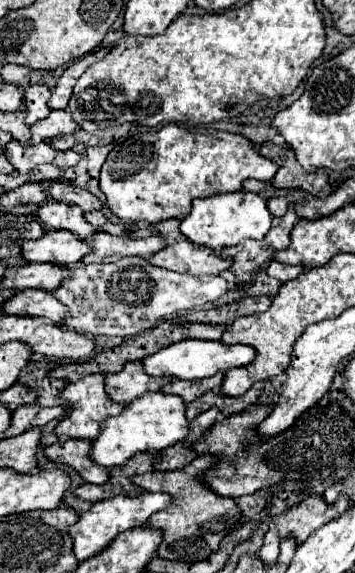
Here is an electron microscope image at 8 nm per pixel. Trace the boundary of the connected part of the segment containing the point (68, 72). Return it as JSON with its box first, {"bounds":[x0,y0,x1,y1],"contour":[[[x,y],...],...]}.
{"bounds":[49,47,109,109],"contour":[[[103,47],[99,51],[93,51],[85,57],[81,57],[79,61],[75,61],[69,69],[65,69],[65,73],[59,77],[57,85],[53,87],[53,95],[49,99],[49,105],[51,109],[67,109],[67,103],[71,99],[71,93],[73,93],[73,87],[75,87],[75,81],[83,75],[83,71],[93,65],[95,61],[99,61],[103,55],[109,53],[109,47]]]}

